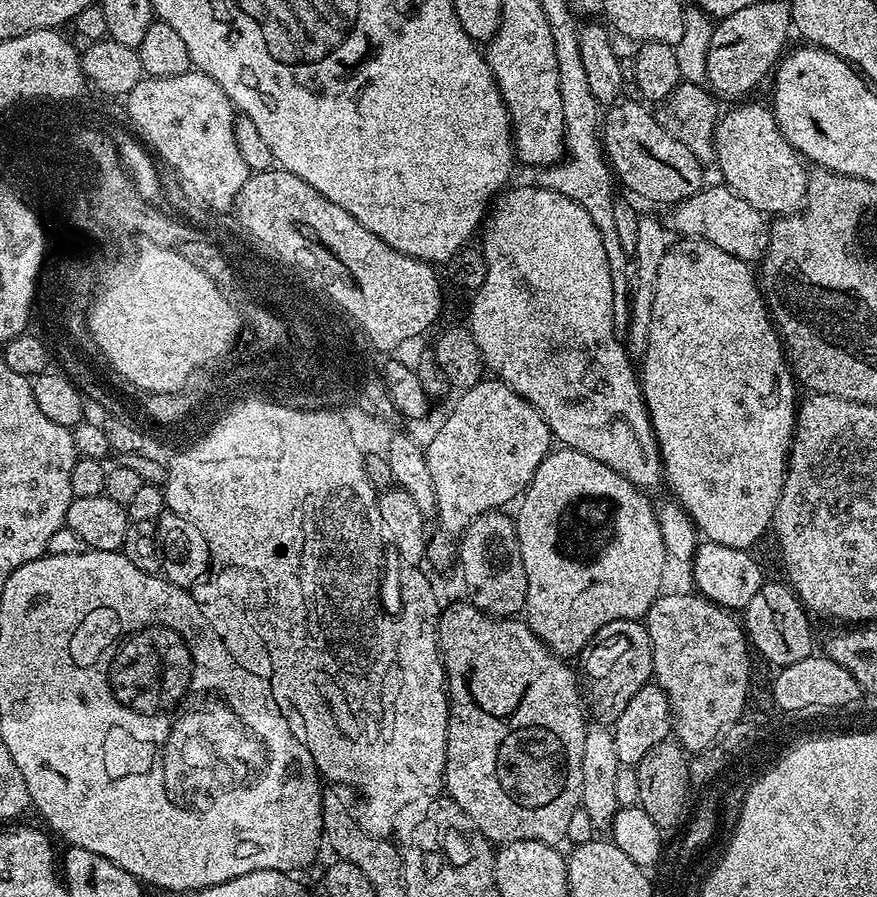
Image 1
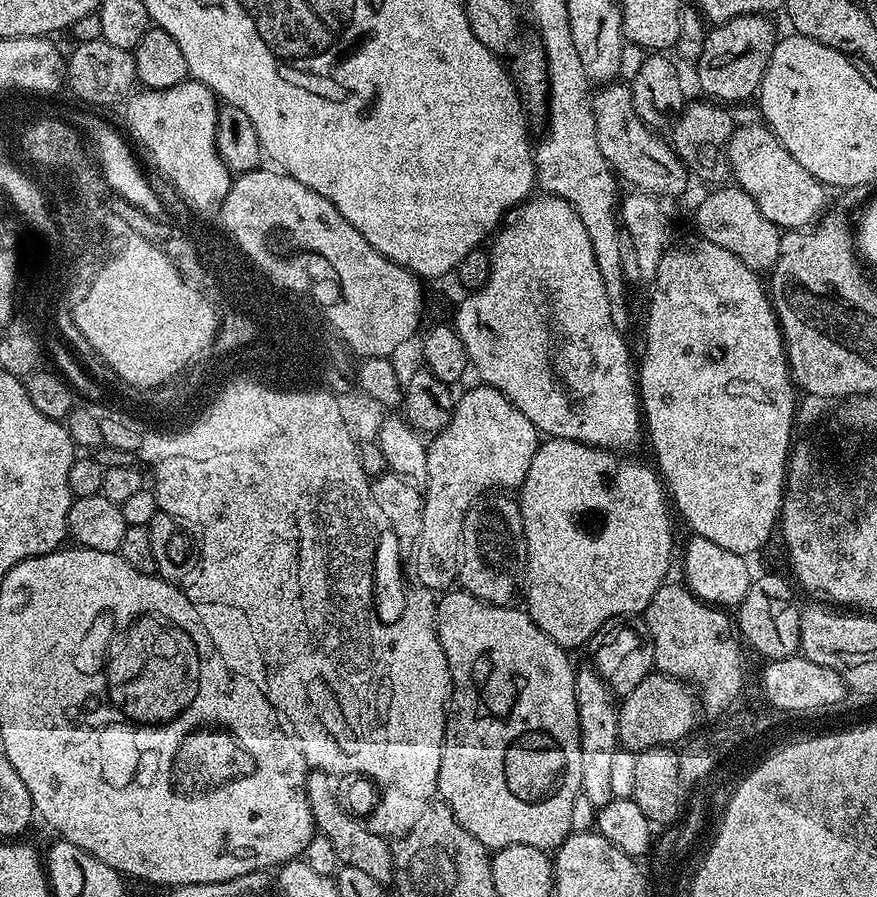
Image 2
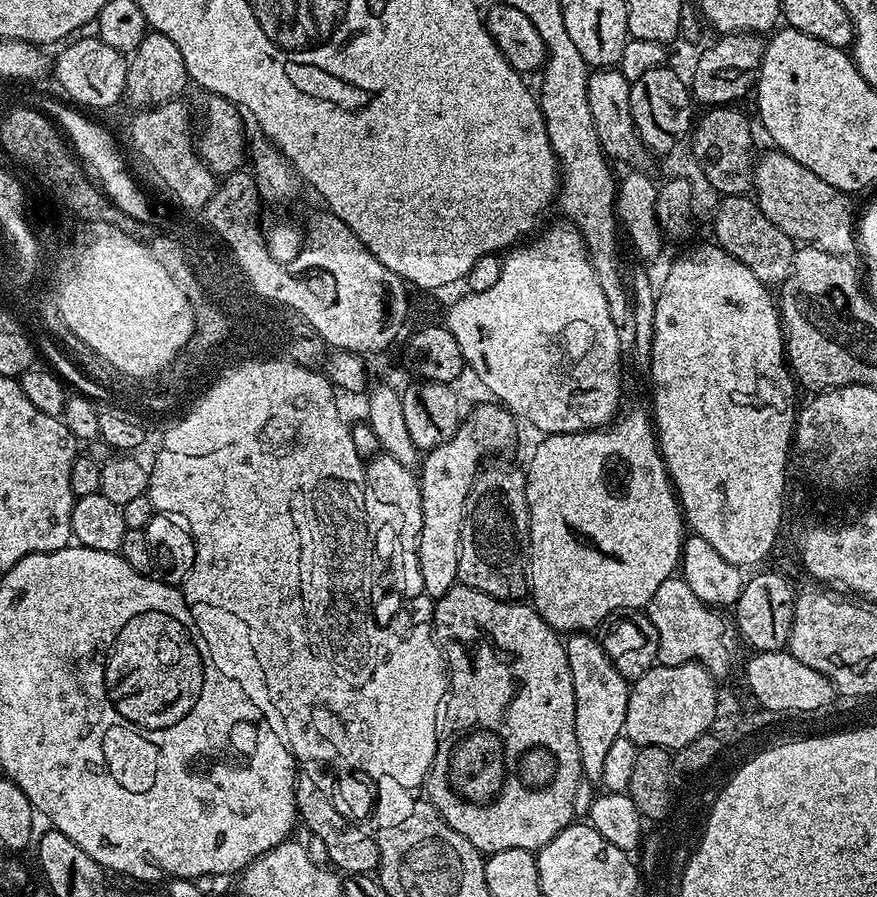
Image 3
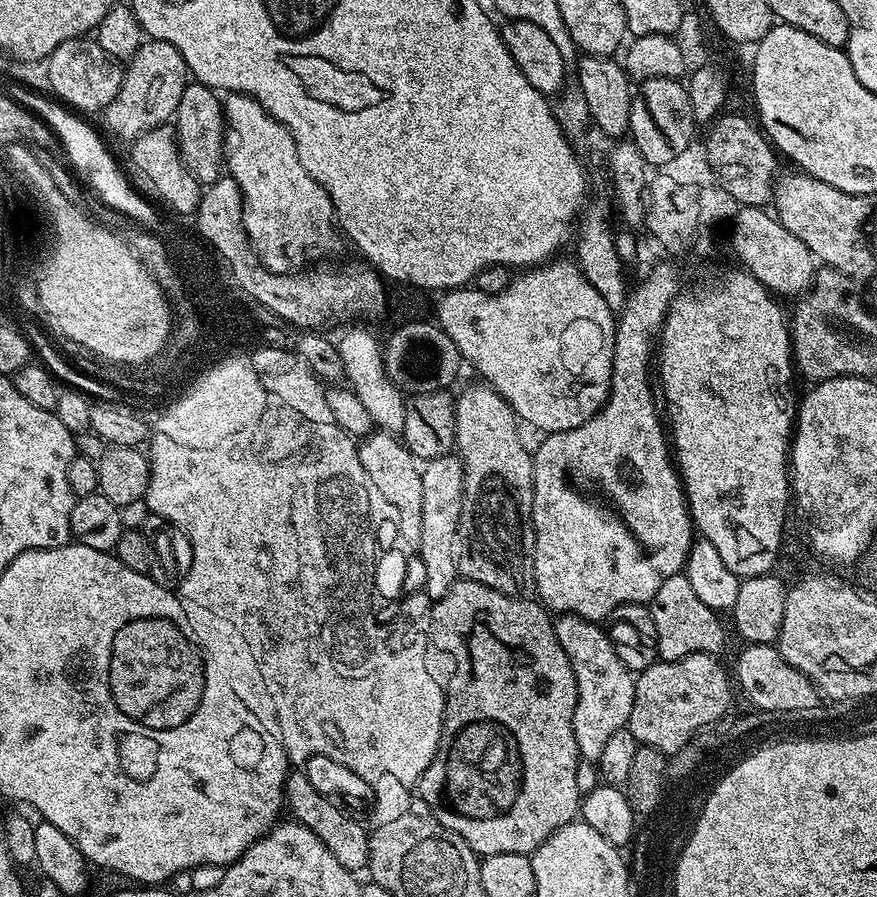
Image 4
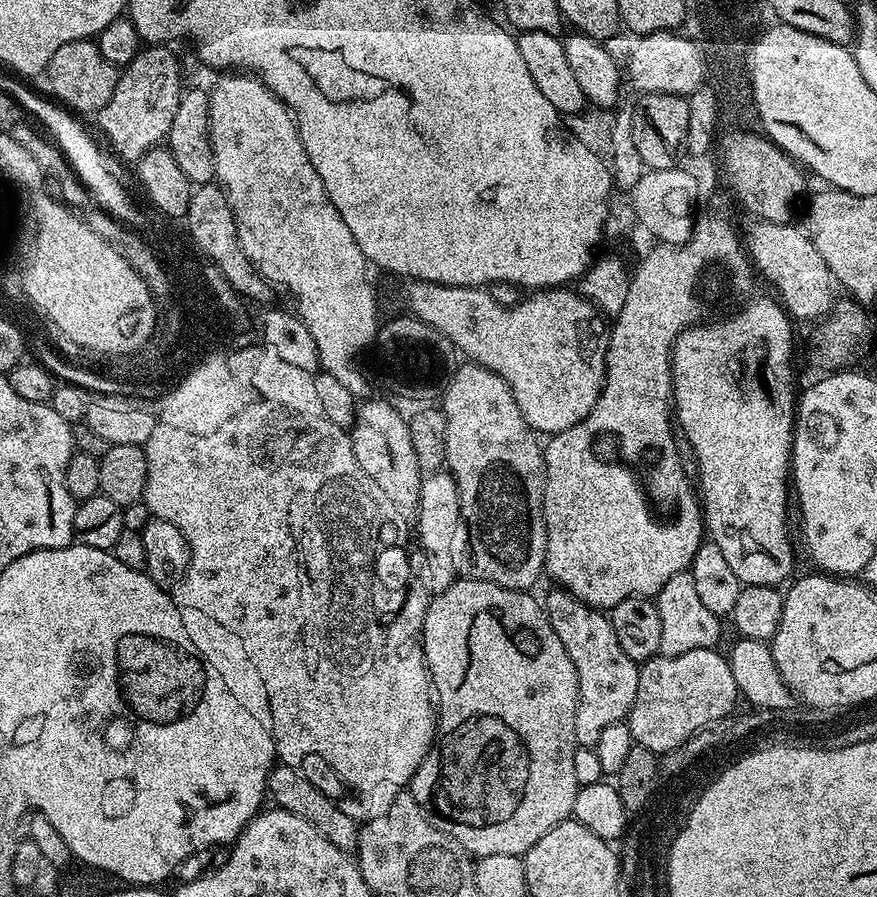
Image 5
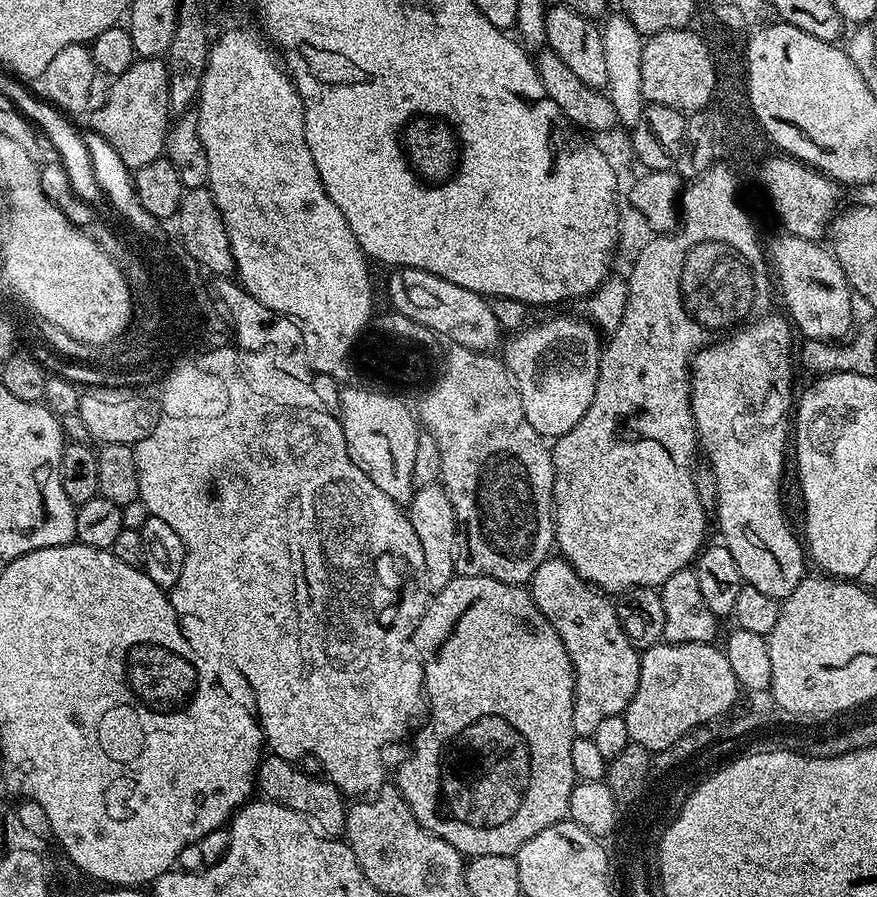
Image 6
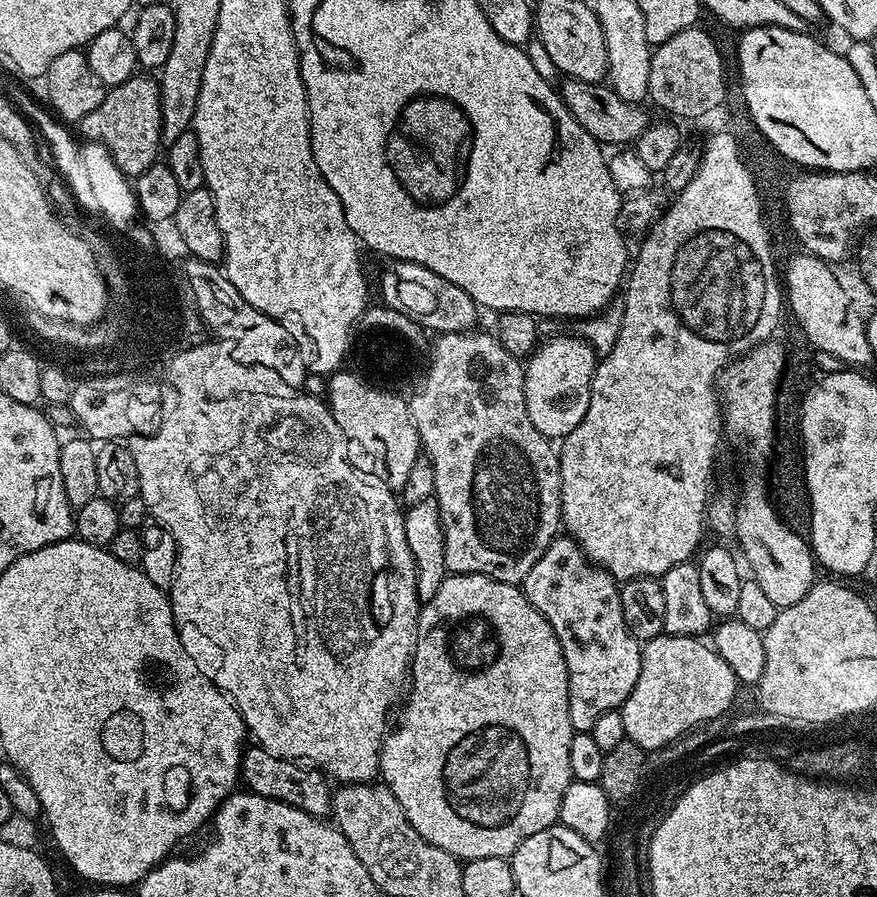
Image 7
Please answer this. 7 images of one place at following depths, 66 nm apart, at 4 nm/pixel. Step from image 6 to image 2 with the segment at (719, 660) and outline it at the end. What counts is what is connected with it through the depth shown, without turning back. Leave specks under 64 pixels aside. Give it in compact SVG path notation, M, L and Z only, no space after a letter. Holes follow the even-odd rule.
M655 670L642 678L642 682L638 682L630 694L623 696L618 707L620 748L629 752L638 753L651 748L679 745L686 740L693 720L693 702L689 699L684 681L675 680L673 676L665 676Z

